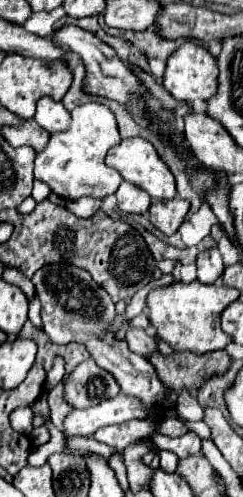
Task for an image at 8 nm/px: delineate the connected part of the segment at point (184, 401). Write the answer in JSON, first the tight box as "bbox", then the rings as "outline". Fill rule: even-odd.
{"bbox":[177,390,201,420],"outline":[[[183,390],[181,400],[177,400],[177,412],[185,420],[201,420],[201,406],[197,404],[197,400],[187,390]]]}

